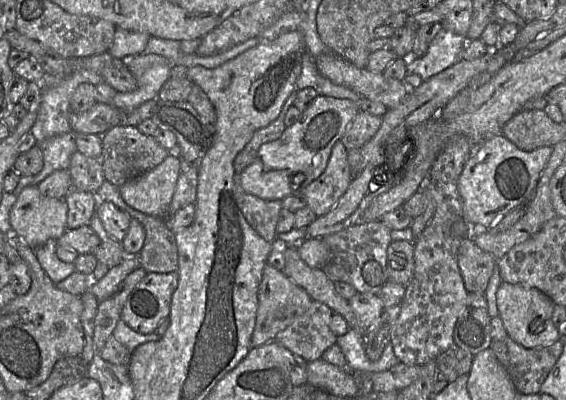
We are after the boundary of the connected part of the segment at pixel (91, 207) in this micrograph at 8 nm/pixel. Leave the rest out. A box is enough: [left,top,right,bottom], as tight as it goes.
[64,189,99,229]

